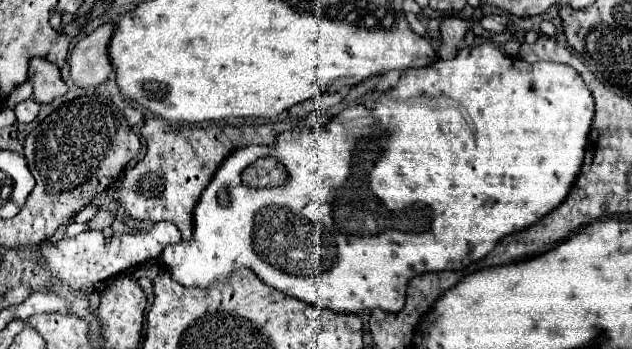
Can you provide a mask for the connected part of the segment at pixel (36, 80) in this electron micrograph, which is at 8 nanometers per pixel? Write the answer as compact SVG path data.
M33 57L31 59L31 63L29 63L29 83L33 85L33 97L35 97L37 103L51 103L53 99L65 95L67 89L69 89L67 83L59 75L59 67L53 65L53 63L49 63L43 57Z

